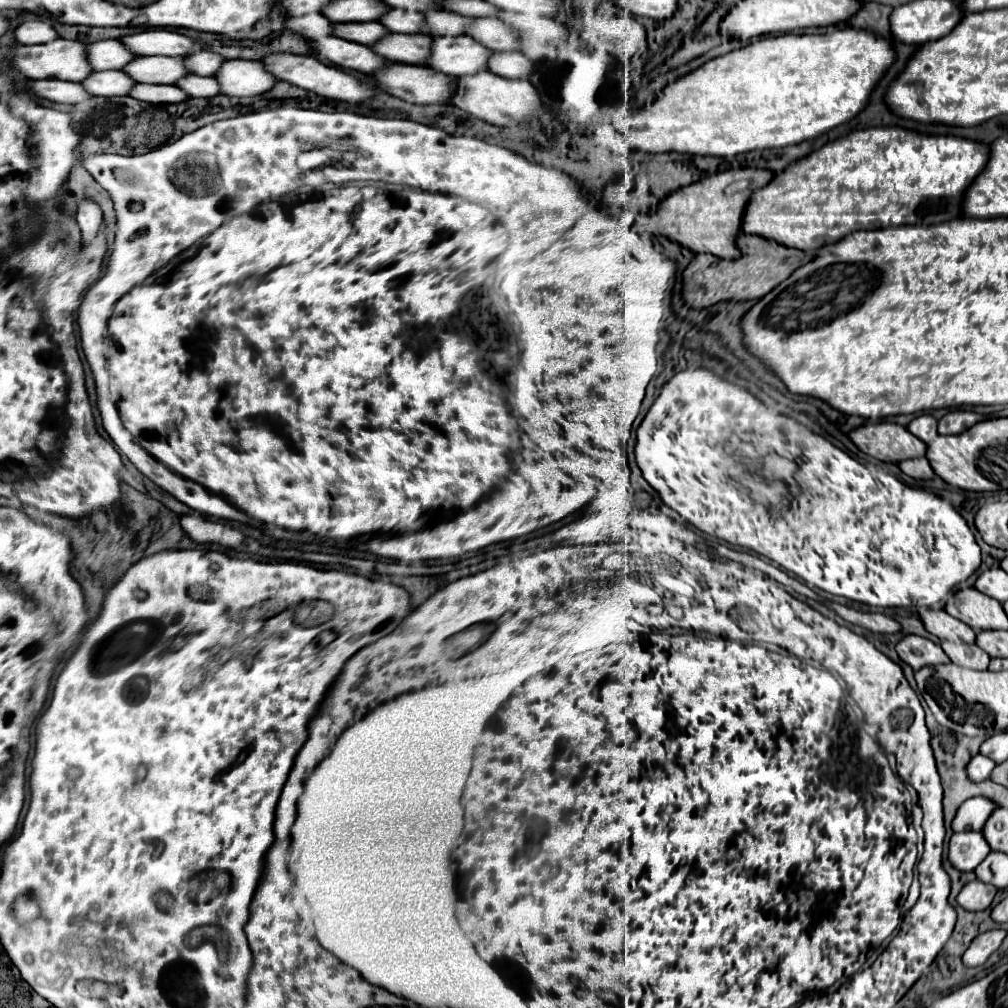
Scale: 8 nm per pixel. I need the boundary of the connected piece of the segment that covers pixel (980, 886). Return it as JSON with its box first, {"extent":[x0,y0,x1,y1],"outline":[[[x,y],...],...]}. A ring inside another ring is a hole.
{"extent":[957,879,999,911],"outline":[[[975,879],[975,881],[969,881],[961,889],[961,893],[957,895],[957,903],[967,911],[983,911],[991,905],[997,891],[999,889],[995,885],[987,885],[983,881]]]}

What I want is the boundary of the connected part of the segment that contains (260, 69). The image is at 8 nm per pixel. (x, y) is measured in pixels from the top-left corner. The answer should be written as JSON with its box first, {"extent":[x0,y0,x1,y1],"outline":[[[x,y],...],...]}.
{"extent":[215,61,275,97],"outline":[[[227,61],[217,71],[215,79],[221,85],[221,93],[229,97],[255,97],[275,87],[275,77],[263,67],[261,61]]]}

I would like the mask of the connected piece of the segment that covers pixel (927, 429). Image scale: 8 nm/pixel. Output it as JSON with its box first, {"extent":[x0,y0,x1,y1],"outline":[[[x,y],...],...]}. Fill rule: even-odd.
{"extent":[909,415,937,443],"outline":[[[919,415],[909,423],[909,431],[929,443],[933,437],[937,437],[937,419],[933,415]]]}

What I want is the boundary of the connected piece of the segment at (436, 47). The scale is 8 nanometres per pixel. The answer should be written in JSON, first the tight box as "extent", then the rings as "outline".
{"extent":[429,35,493,77],"outline":[[[469,35],[459,37],[435,37],[431,45],[429,67],[435,71],[463,77],[475,75],[479,71],[487,71],[487,59],[491,59],[493,51],[483,47],[479,41]]]}

